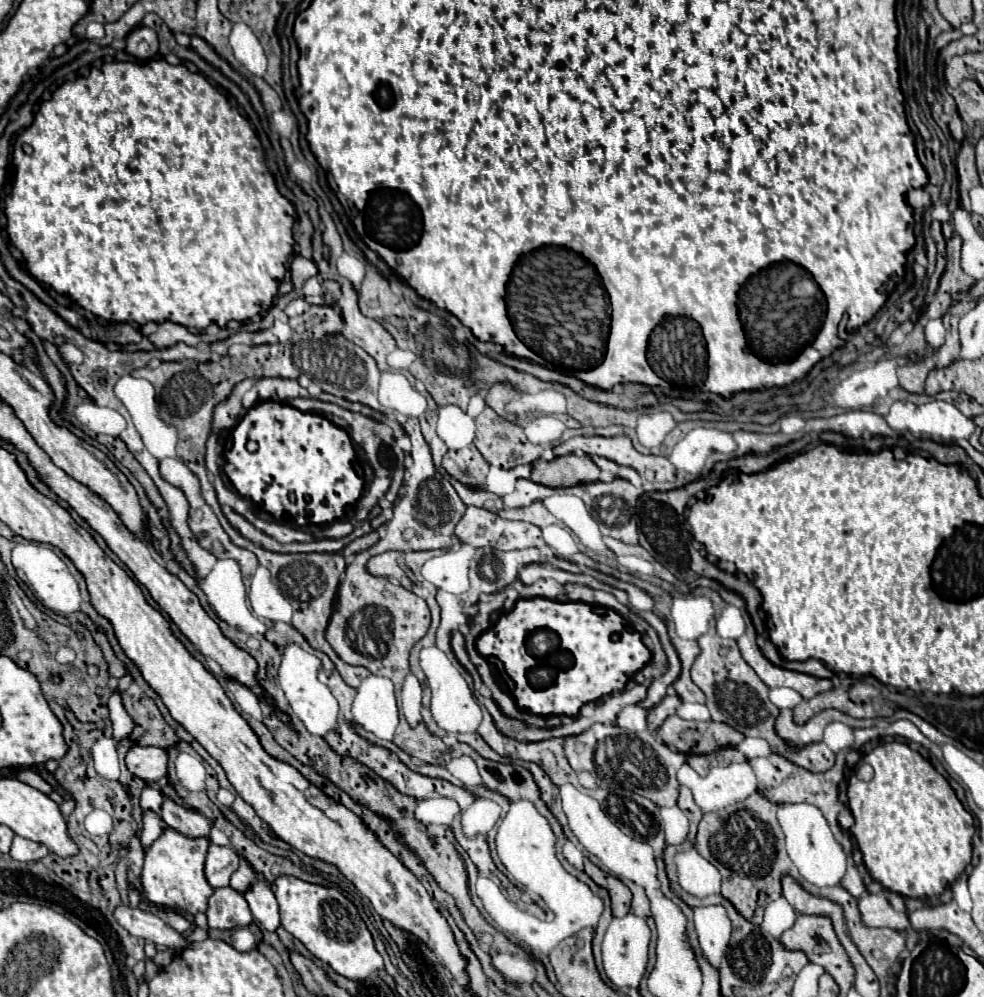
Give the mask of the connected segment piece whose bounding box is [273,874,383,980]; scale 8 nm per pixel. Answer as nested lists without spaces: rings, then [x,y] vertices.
[[[285,874],[277,876],[273,884],[273,894],[279,904],[283,928],[291,936],[299,938],[311,954],[327,962],[337,974],[351,980],[365,980],[369,974],[383,968],[383,958],[375,948],[373,936],[359,916],[357,906],[337,888],[311,884]]]

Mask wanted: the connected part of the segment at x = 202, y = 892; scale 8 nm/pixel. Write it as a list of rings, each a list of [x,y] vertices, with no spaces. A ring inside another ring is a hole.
[[[171,826],[163,828],[161,836],[145,852],[145,864],[141,872],[141,886],[145,898],[155,906],[163,906],[187,914],[205,912],[207,898],[213,892],[203,872],[209,844],[211,844],[209,838],[189,838],[189,836],[181,836],[181,832],[177,832]]]

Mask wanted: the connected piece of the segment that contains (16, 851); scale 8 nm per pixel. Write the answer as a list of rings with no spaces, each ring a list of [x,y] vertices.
[[[15,836],[13,844],[11,844],[11,858],[13,860],[21,860],[21,862],[31,862],[31,860],[41,860],[43,856],[49,854],[45,844],[27,840],[23,836]]]

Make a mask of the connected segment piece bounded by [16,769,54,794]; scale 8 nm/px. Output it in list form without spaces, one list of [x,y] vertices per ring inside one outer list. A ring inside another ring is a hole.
[[[23,769],[21,770],[16,778],[21,780],[21,782],[25,782],[33,788],[37,788],[37,790],[41,790],[41,792],[45,794],[49,794],[54,791],[51,785],[49,785],[35,770],[33,769]]]

